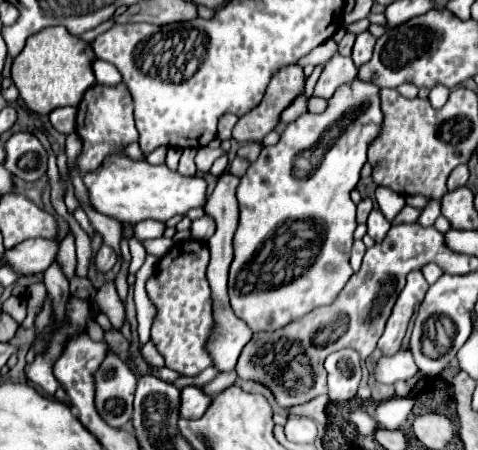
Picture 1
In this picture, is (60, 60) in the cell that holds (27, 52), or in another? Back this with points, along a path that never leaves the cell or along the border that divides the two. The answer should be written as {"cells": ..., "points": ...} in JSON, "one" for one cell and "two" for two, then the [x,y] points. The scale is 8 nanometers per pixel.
{"cells":"one","points":[[48,68]]}

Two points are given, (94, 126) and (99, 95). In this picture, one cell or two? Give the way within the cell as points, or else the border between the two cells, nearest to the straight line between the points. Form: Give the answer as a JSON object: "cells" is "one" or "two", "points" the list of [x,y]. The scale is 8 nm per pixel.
{"cells":"one","points":[[106,111]]}

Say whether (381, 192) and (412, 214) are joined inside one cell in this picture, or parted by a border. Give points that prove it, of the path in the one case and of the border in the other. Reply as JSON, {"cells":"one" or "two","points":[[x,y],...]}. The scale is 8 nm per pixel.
{"cells":"two","points":[[391,223],[398,216],[398,213],[407,205]]}

